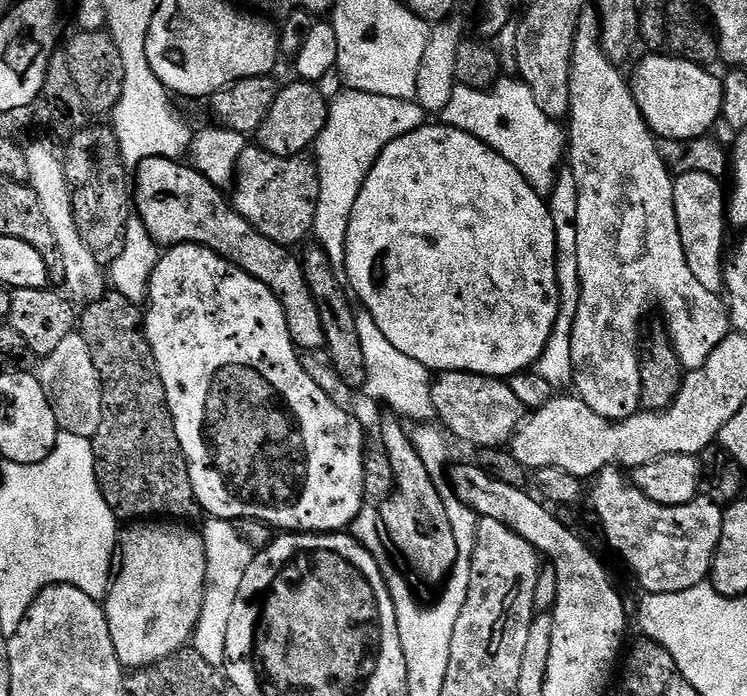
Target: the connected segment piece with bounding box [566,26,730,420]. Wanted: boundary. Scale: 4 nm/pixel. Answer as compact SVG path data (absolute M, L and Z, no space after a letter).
M577 27L572 57L568 62L566 117L566 164L572 167L570 179L576 186L574 271L580 286L580 304L576 308L576 317L572 319L570 338L571 387L577 397L600 417L625 420L636 415L642 406L638 351L638 337L642 332L640 319L660 303L663 323L672 337L681 365L691 370L701 368L706 358L710 358L710 354L714 354L719 344L730 335L730 312L717 293L706 290L706 286L690 274L674 214L673 173L670 168L668 173L660 157L660 144L632 97L625 73L620 73L612 64L615 64L613 59L600 47L599 27Z

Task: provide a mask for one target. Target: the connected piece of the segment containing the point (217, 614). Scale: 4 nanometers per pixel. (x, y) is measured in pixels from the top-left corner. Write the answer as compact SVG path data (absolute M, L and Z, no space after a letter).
M209 517L205 521L200 533L203 538L203 550L206 552L206 576L198 624L212 622L218 624L218 628L222 626L222 632L230 632L232 626L230 612L234 608L243 580L247 579L247 568L253 564L256 550L240 538L235 529L237 527L231 521L220 517Z

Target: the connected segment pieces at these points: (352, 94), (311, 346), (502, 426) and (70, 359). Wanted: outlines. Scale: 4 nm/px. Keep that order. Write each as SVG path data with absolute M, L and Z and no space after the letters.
M352 89L344 90L344 93L331 99L326 126L314 145L319 198L312 234L317 238L317 245L328 256L328 263L337 279L343 279L346 274L345 242L348 239L349 218L365 178L390 141L423 127L425 122L426 113L414 100L385 98Z
M152 157L138 164L140 173L134 176L134 208L140 211L139 223L146 226L146 230L152 236L155 243L160 246L175 246L177 244L201 244L203 248L214 250L226 260L232 261L242 270L246 270L254 278L260 281L279 296L280 304L288 319L288 329L292 335L292 341L297 349L304 352L316 352L325 347L324 331L320 321L320 296L313 298L310 286L304 277L304 266L299 259L291 256L289 249L282 244L276 244L270 238L258 234L254 226L246 218L236 213L231 203L224 201L225 194L198 173L187 163L179 159L168 159L166 157Z
M441 372L432 380L432 407L435 415L457 436L480 448L507 445L526 415L508 382L473 372Z
M73 332L62 340L50 355L43 357L36 377L55 412L57 427L66 433L92 439L103 424L104 413L97 388L104 383L93 365L88 347L79 333Z

